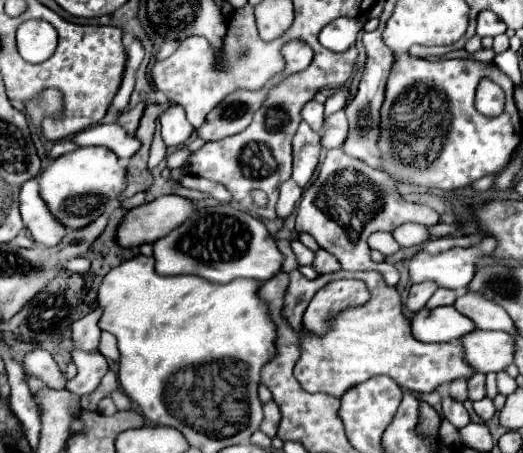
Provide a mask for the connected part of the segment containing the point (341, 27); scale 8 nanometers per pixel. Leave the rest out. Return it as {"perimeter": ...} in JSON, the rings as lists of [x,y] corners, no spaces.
{"perimeter":[[[336,19],[320,33],[320,43],[332,51],[346,51],[350,45],[356,43],[358,31],[362,29],[360,19]]]}

